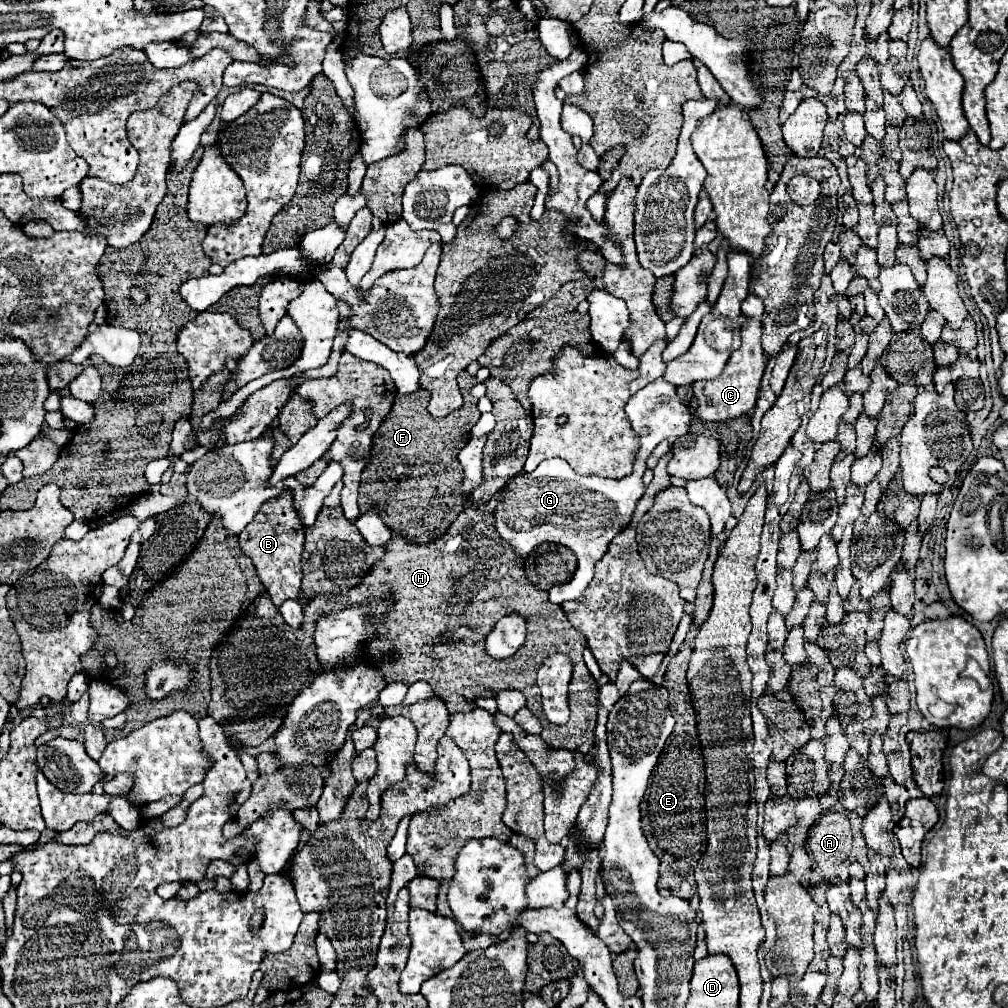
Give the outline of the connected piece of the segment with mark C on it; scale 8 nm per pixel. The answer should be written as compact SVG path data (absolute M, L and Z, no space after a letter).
M746 318L742 322L742 346L732 352L722 374L714 380L694 384L694 396L698 398L698 410L696 410L698 418L702 418L704 422L722 422L726 418L738 418L742 414L748 414L754 408L760 380L768 364L768 358L760 346L760 336L762 336L760 320Z

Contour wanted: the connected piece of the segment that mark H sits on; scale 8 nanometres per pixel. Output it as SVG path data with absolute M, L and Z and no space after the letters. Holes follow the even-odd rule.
M484 502L468 504L466 510L458 514L458 518L448 526L448 530L426 544L416 544L408 542L400 532L392 532L390 542L384 546L386 554L380 558L376 564L372 564L372 570L348 592L334 594L334 596L318 596L308 604L308 616L320 616L332 610L342 610L344 606L356 604L356 600L370 598L370 596L384 596L392 592L392 598L396 602L394 612L388 616L388 622L384 622L384 630L380 630L380 636L374 638L372 642L366 644L366 656L368 662L386 674L386 682L402 682L406 686L424 680L428 682L436 696L442 698L448 706L448 712L464 712L464 710L474 710L472 698L480 698L486 694L486 698L496 698L500 690L510 690L516 688L520 690L526 700L530 712L534 712L542 724L542 740L550 744L552 748L562 748L570 752L580 752L588 754L588 750L594 744L594 726L596 726L596 698L598 698L598 684L588 672L583 660L584 646L586 638L570 626L564 610L548 600L548 592L542 592L534 588L526 574L524 574L524 560L520 560L520 554L506 542L502 536L496 532L496 518L494 512L488 510ZM506 614L518 614L524 616L526 620L526 640L522 648L518 648L518 654L498 660L486 654L484 640L496 626L500 618ZM552 652L566 652L569 655L573 674L569 685L570 720L562 726L552 724L546 720L543 712L542 702L540 702L540 690L536 686L536 670L544 658L548 658Z

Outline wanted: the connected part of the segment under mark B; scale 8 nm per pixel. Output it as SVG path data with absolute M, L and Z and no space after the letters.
M282 494L272 502L266 502L254 520L240 532L240 548L254 560L258 576L272 596L274 606L282 606L284 600L296 600L302 580L302 550L304 550L304 526L294 510L290 494Z

